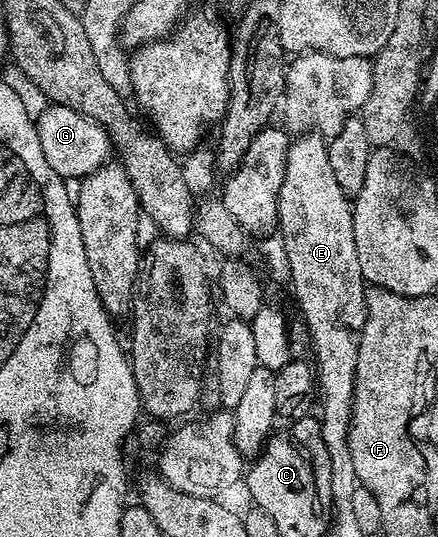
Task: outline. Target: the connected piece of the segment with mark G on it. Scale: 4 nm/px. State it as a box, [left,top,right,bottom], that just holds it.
[36,105,112,179]

